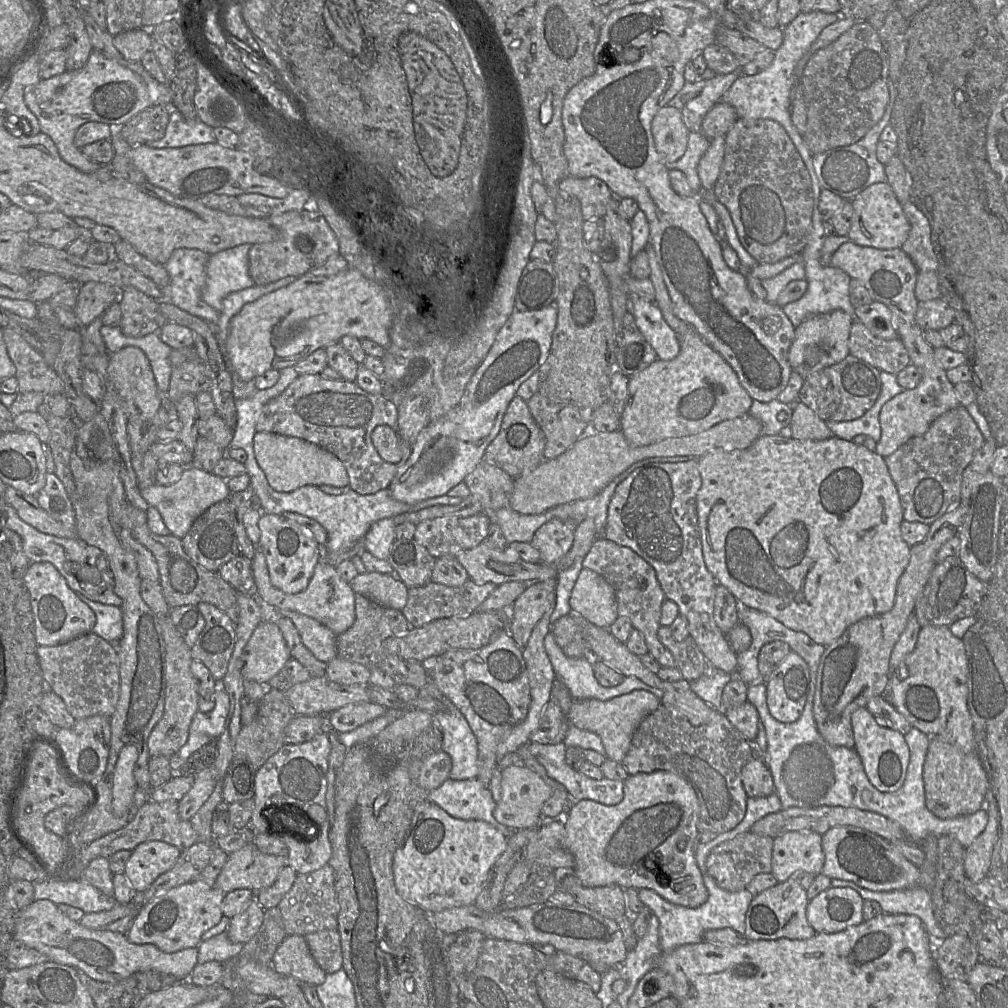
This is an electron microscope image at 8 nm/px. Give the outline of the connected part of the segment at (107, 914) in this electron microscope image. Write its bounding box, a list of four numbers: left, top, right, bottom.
[78,903,141,935]

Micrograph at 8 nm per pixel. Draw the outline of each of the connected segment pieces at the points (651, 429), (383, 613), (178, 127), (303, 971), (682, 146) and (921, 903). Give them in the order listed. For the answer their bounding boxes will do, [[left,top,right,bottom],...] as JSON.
[[619,242,753,447],[336,595,430,689],[146,109,215,149],[271,935,327,986],[651,106,689,167],[831,879,945,947]]

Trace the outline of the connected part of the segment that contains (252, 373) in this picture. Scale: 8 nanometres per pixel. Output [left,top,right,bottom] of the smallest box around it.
[224,269,392,381]

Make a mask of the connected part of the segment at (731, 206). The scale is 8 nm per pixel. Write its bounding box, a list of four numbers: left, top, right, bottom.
[713,118,813,264]

